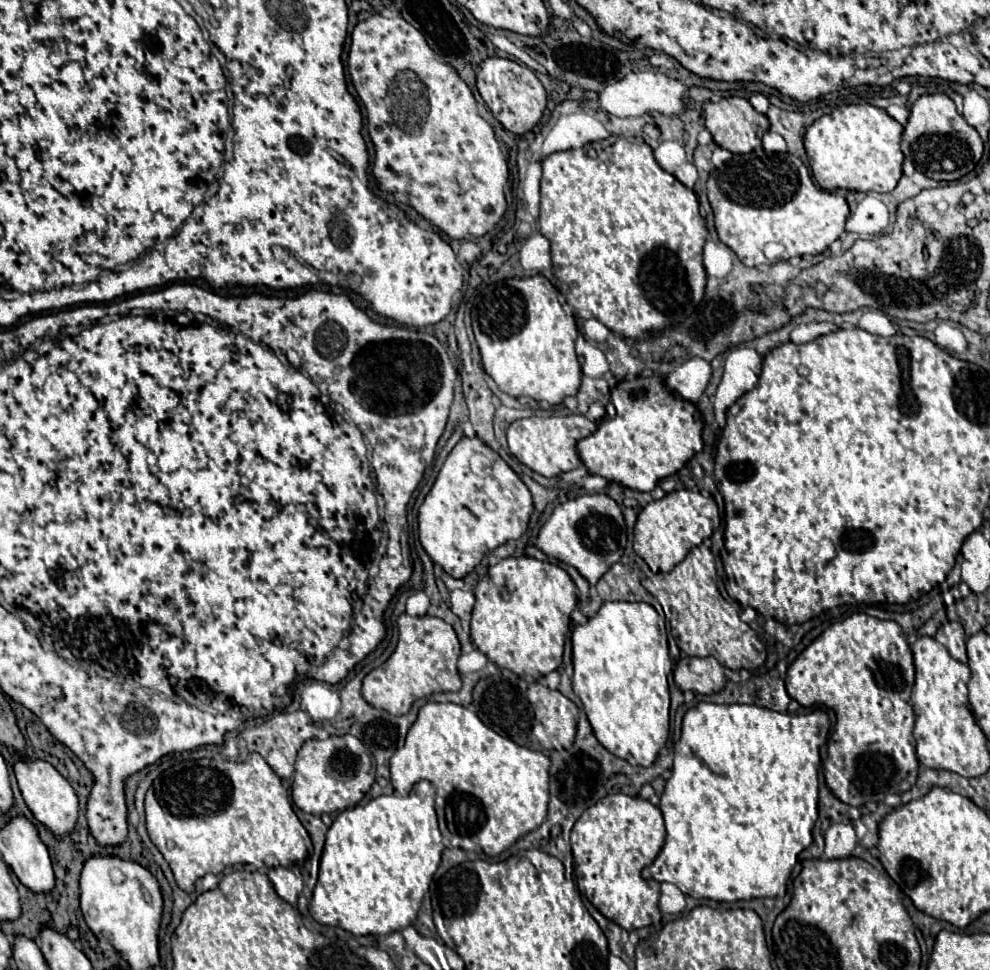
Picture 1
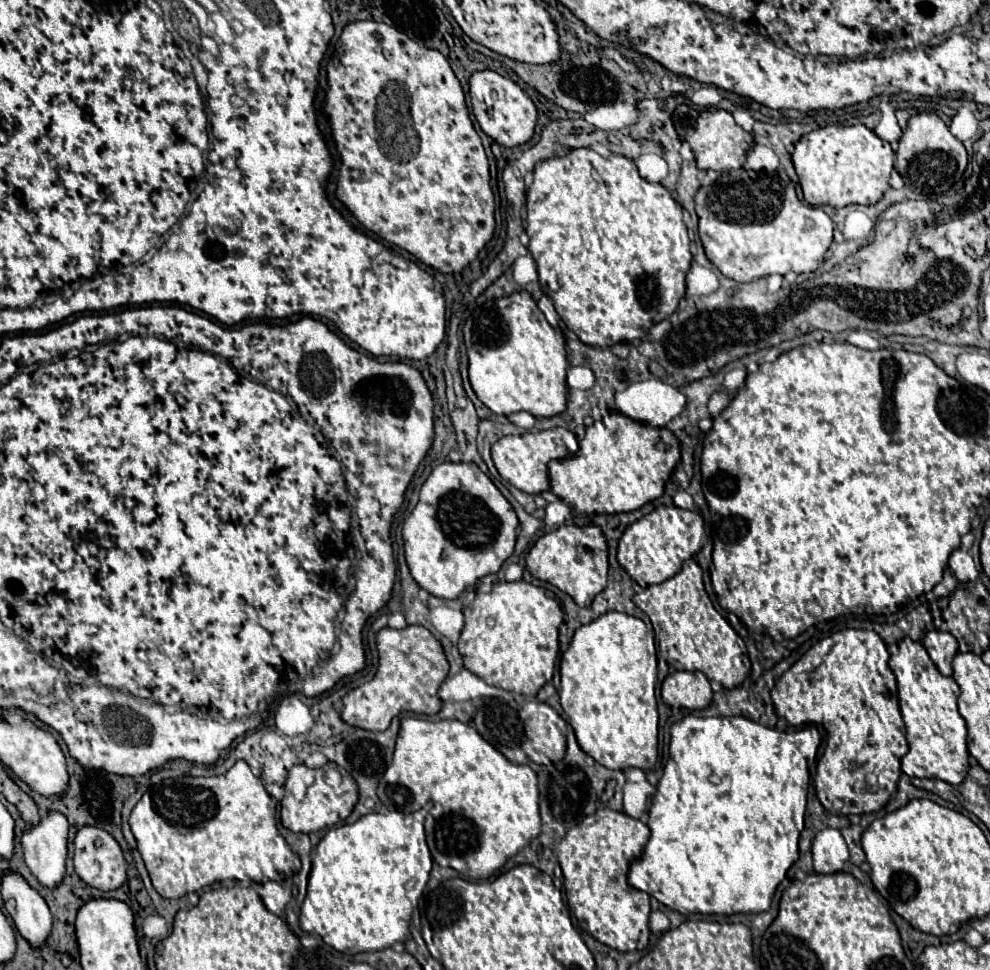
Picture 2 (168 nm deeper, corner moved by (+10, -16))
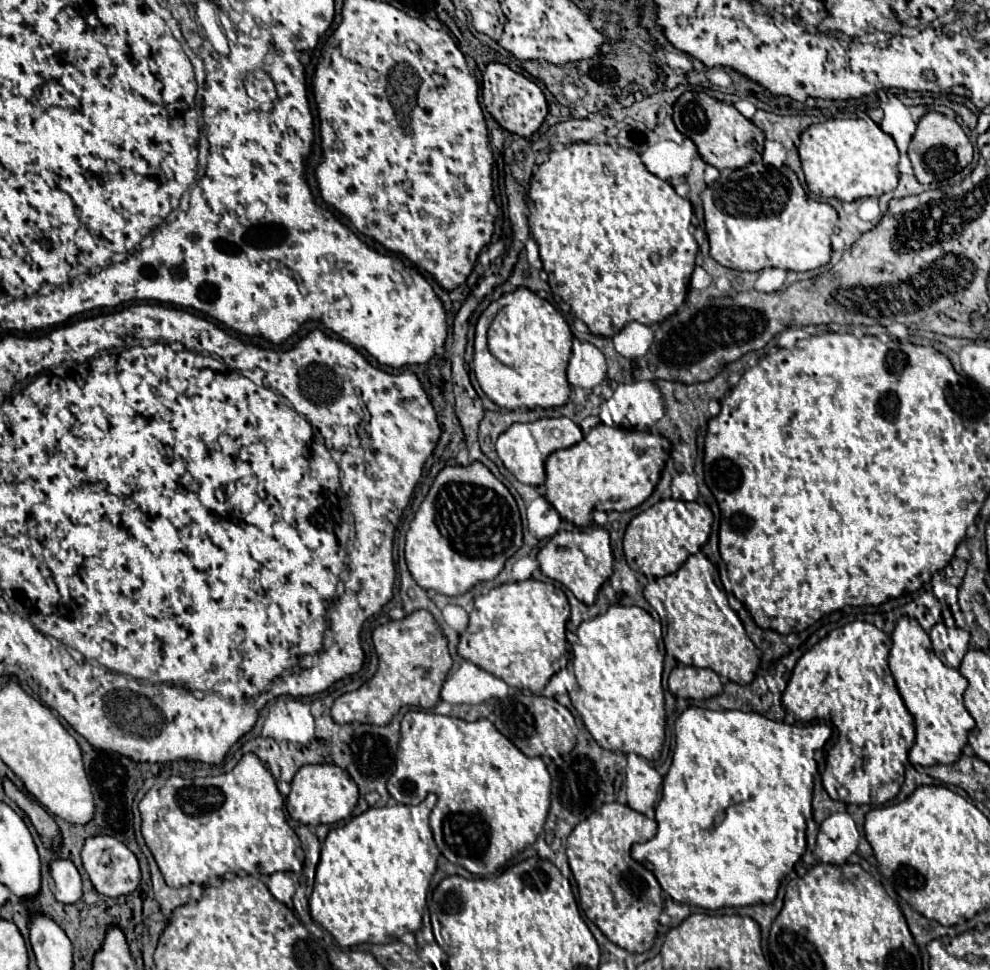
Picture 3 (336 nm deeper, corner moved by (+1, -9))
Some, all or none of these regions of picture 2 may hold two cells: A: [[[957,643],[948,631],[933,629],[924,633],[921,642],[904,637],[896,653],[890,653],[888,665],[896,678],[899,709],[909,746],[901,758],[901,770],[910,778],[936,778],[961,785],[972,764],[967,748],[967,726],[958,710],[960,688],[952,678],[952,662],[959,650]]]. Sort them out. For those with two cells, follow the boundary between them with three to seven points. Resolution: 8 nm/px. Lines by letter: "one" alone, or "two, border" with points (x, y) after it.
A: two, border (921, 641), (936, 668), (943, 675), (951, 676)

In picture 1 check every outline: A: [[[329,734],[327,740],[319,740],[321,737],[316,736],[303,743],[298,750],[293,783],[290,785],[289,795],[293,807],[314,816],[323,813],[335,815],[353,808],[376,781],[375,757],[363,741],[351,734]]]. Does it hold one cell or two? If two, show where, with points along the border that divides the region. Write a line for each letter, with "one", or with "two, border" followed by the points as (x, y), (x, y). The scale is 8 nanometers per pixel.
A: one

